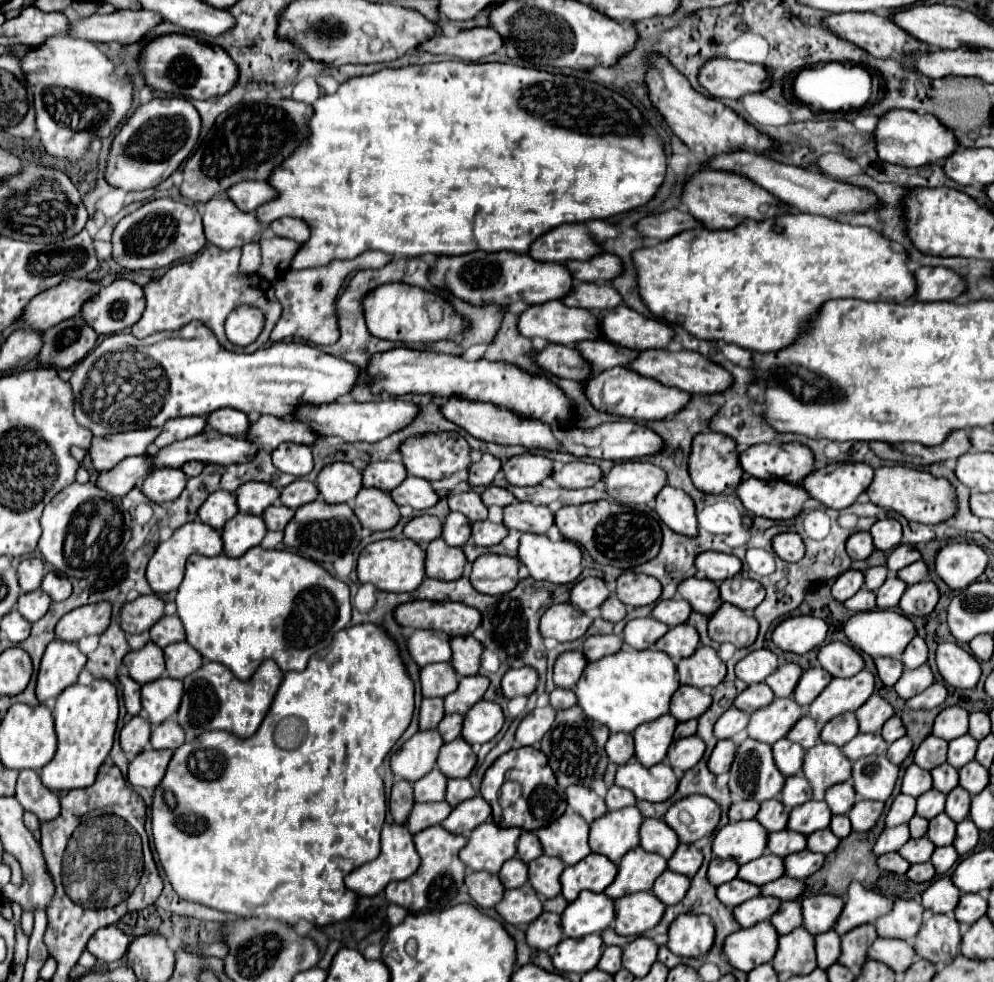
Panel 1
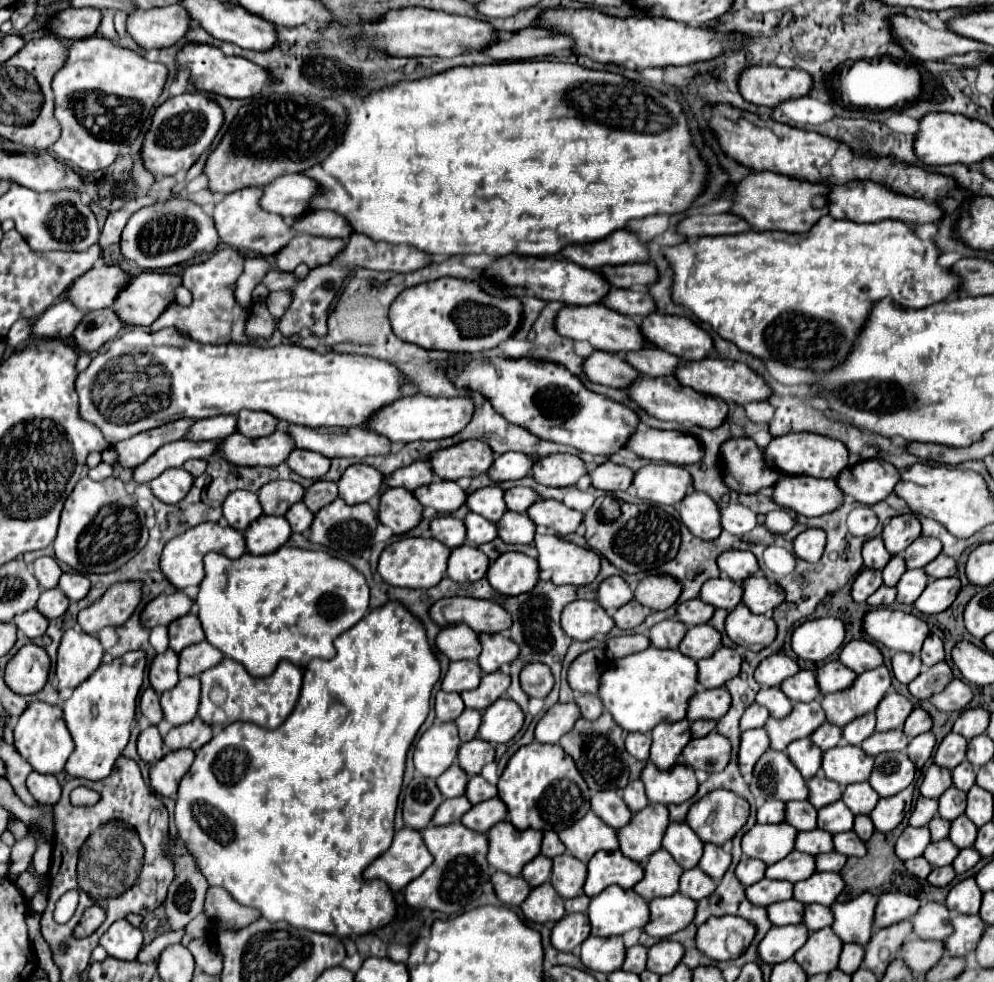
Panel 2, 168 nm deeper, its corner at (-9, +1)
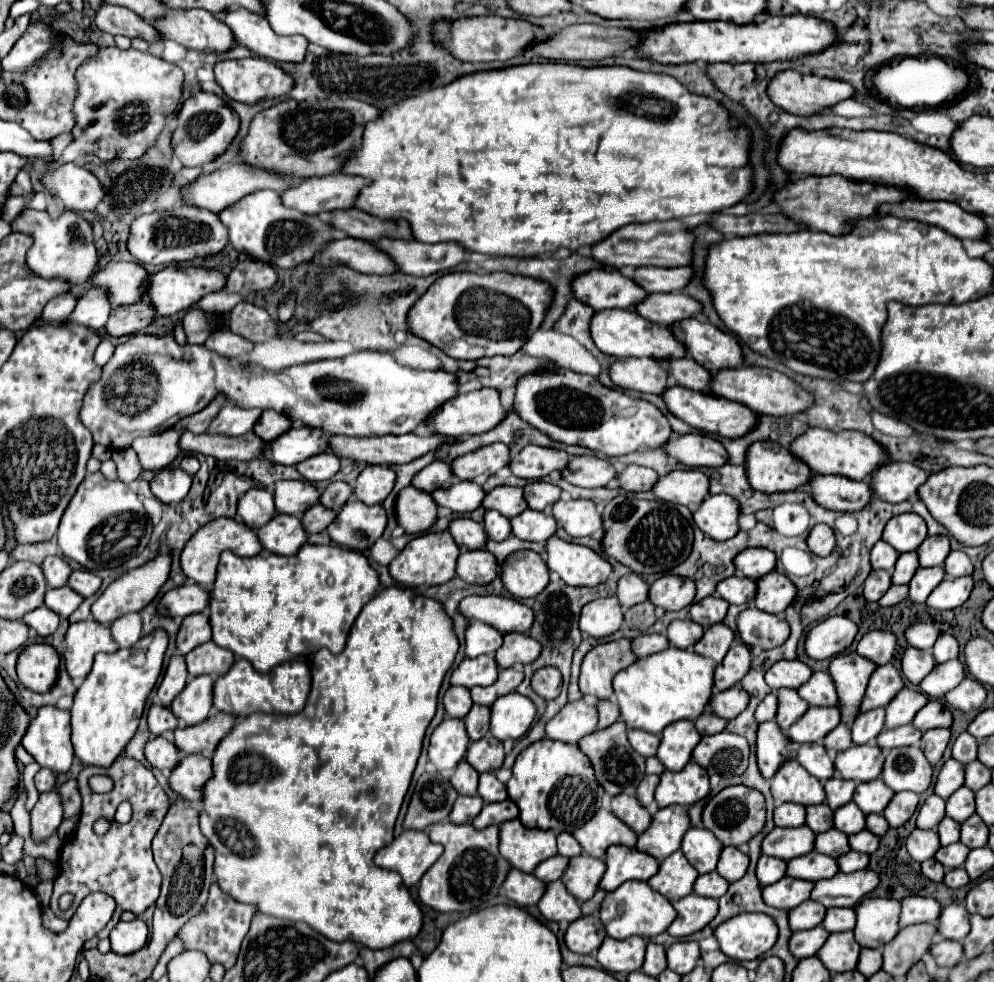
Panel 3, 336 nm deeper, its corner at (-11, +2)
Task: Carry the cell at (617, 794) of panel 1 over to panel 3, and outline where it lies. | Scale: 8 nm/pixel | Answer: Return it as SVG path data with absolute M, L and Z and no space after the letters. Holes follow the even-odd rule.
M645 776L637 786L637 800L647 808L653 802L653 792L659 784L659 776Z

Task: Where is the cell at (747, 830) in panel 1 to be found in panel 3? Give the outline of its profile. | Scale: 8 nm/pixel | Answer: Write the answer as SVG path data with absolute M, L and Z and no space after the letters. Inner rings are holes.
M807 826L797 828L773 828L761 842L761 852L781 860L791 860L813 850L815 832Z

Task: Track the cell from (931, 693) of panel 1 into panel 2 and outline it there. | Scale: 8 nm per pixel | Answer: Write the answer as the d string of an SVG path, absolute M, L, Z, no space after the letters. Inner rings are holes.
M953 679L945 687L945 691L941 691L941 693L931 697L931 703L939 711L963 711L969 705L971 699L973 699L971 687L961 679Z

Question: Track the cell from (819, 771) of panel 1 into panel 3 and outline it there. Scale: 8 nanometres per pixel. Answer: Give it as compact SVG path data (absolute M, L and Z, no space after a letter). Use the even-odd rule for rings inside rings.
M875 744L851 746L835 756L835 770L845 780L869 782L879 778L881 768L883 768L883 754Z

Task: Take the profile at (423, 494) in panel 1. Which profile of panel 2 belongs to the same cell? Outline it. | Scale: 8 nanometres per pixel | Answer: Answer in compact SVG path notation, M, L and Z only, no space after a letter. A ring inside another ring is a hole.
M433 481L413 491L415 497L425 507L435 507L439 513L453 513L467 501L467 491L461 489L455 481Z

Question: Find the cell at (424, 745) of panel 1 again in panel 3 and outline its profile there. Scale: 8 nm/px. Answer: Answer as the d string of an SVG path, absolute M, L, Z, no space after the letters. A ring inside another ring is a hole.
M445 718L431 734L427 758L437 772L453 770L467 752L467 732L463 720Z

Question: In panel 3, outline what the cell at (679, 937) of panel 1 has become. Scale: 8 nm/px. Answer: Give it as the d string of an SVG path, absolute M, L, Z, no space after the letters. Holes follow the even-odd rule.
M759 912L739 914L713 930L719 950L733 960L755 960L777 940L777 924Z

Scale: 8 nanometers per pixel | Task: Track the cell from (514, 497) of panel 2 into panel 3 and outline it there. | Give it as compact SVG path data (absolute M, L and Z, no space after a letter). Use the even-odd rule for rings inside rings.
M529 482L523 488L523 492L525 492L525 502L531 510L547 510L561 496L561 488L547 482Z

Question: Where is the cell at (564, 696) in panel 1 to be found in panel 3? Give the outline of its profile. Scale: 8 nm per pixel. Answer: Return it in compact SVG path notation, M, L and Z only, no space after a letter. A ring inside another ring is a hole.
M599 700L597 702L597 712L599 712L599 724L597 728L607 728L615 720L619 720L619 706L611 700Z

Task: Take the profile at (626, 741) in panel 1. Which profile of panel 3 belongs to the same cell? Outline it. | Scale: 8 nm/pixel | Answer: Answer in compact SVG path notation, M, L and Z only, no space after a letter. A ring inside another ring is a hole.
M629 730L629 744L633 746L635 752L639 752L645 758L655 756L655 752L659 748L659 742L661 740L655 734L649 734L645 730Z

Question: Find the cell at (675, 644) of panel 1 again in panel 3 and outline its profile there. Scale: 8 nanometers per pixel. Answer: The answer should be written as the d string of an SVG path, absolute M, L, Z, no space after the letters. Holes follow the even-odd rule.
M713 624L705 630L703 638L693 646L697 654L711 658L715 664L723 660L733 642L733 632L725 624Z

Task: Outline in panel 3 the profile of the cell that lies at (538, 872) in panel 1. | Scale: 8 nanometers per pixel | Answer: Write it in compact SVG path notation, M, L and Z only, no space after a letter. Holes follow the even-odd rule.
M579 854L569 860L569 866L565 868L561 880L579 902L585 902L595 894L599 876L603 876L603 860Z

